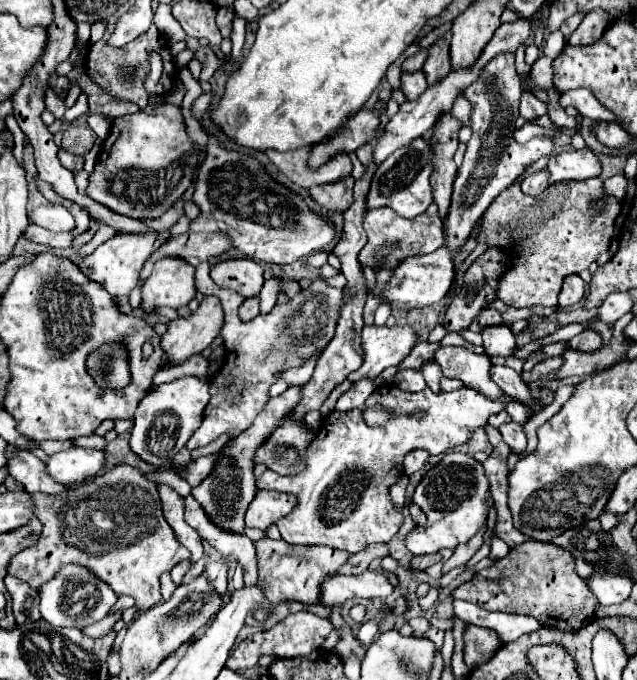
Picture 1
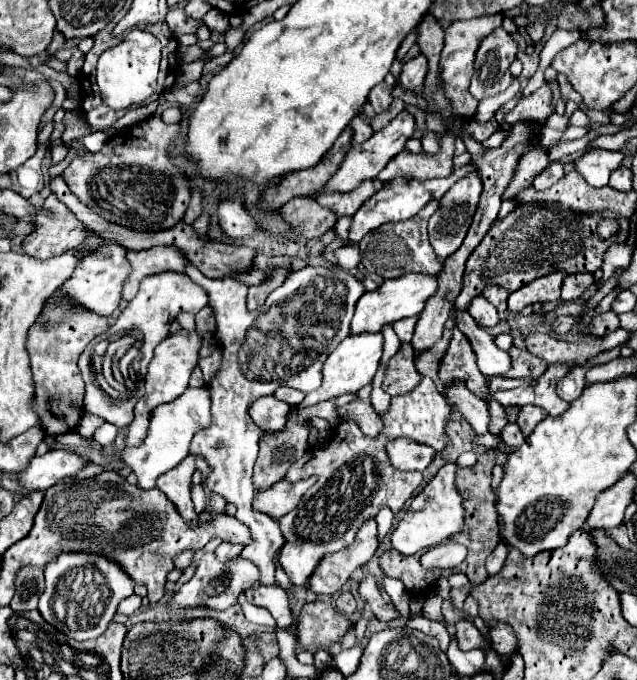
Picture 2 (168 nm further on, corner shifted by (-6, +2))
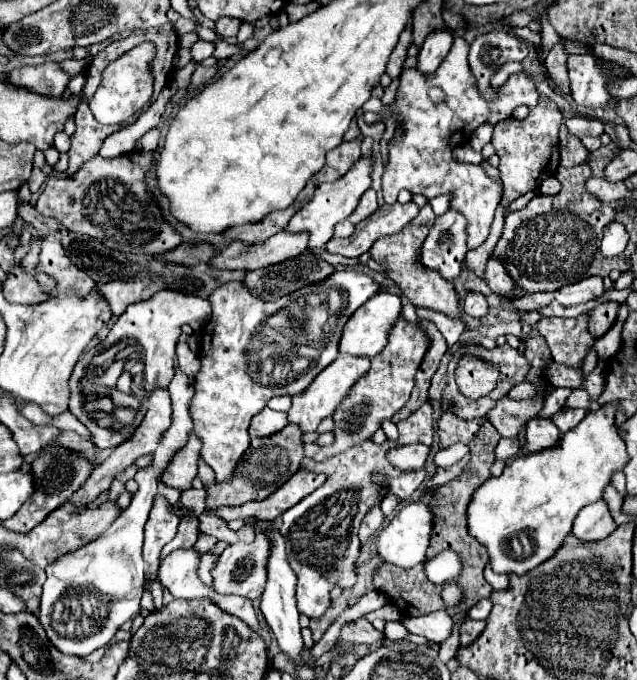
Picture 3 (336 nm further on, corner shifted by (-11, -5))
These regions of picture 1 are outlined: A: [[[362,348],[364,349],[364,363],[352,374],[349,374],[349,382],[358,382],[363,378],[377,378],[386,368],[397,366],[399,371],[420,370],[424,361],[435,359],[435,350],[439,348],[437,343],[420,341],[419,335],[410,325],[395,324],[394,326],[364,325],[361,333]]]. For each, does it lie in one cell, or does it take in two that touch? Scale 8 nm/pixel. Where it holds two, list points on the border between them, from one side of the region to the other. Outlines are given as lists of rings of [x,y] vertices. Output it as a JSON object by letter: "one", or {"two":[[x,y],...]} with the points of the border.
{"A":{"two":[[419,340],[409,353],[398,366]]}}

